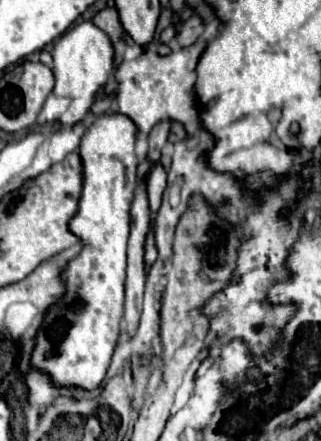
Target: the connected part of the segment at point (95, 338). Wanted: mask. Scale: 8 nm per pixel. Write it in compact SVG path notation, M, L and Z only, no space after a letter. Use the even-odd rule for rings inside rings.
M106 115L96 117L92 125L84 131L80 143L80 159L82 159L82 193L78 201L78 211L70 219L68 229L74 233L82 245L80 253L70 259L64 269L60 271L60 279L64 283L64 293L56 299L54 305L48 307L40 329L36 331L34 349L30 355L30 367L38 373L50 377L54 387L80 387L88 391L96 391L110 367L118 337L122 333L122 313L124 313L124 281L126 281L126 243L130 235L130 207L132 197L136 193L136 127L134 123L120 115Z

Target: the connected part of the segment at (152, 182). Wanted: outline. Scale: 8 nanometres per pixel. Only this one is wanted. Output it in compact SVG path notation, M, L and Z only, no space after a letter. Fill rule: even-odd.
M158 162L150 171L147 179L148 205L150 205L152 215L156 215L156 211L160 209L160 201L162 201L162 196L166 186L167 172Z

